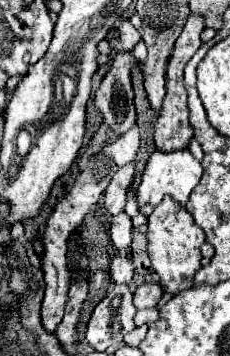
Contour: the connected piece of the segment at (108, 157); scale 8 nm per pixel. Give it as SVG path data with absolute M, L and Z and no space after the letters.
M139 127L123 133L121 137L107 141L107 145L101 147L99 153L95 153L93 157L89 157L87 169L79 173L79 177L75 179L71 191L55 205L53 213L47 219L47 229L43 233L43 273L45 273L45 297L41 303L41 321L43 327L53 333L57 329L57 325L63 319L65 313L65 303L67 303L67 293L71 287L71 275L67 269L67 239L71 237L71 233L75 231L75 227L81 225L83 217L95 209L95 203L99 201L103 189L107 189L111 177L117 173L119 167L123 167L125 163L135 163L135 155L139 151Z

